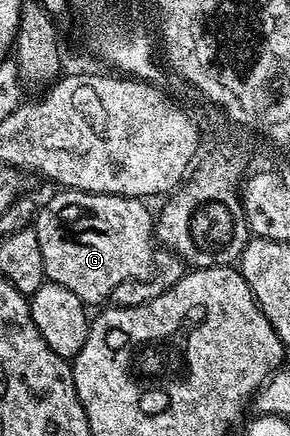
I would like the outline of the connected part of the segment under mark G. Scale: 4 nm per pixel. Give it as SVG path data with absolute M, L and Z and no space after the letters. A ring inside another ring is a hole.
M63 188L47 205L39 208L33 228L40 239L40 255L44 255L44 271L47 281L55 281L60 287L68 287L87 306L101 306L109 302L112 291L124 279L145 277L154 263L156 252L156 217L145 200L121 197L111 193L85 193L79 189Z

